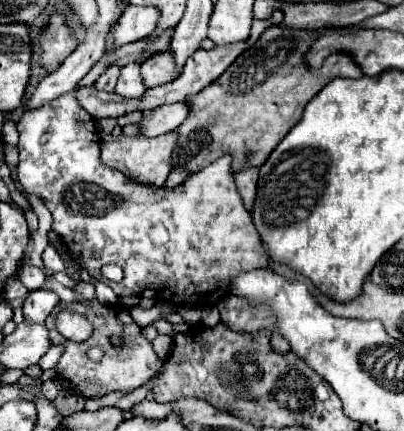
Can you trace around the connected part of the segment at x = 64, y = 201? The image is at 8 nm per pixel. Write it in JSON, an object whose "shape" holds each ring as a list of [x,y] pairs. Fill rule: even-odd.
{"shape":[[[75,87],[73,91],[37,107],[37,109],[29,109],[25,111],[25,115],[21,117],[21,121],[17,123],[17,131],[19,131],[19,171],[17,171],[17,179],[21,183],[21,187],[27,191],[27,193],[33,193],[37,195],[39,199],[43,199],[43,203],[47,205],[47,209],[51,211],[53,215],[53,231],[57,231],[61,235],[61,239],[65,241],[65,245],[69,247],[75,263],[79,267],[85,267],[89,271],[89,275],[97,277],[99,281],[103,281],[105,285],[109,285],[115,295],[119,297],[127,297],[127,295],[139,295],[139,297],[153,297],[155,301],[163,301],[163,303],[169,303],[169,305],[183,305],[183,303],[217,303],[219,299],[223,299],[227,295],[227,275],[235,275],[235,271],[243,271],[243,269],[251,269],[251,267],[267,267],[267,251],[259,239],[259,233],[255,231],[253,223],[251,223],[251,213],[245,209],[243,205],[243,199],[235,187],[235,179],[233,179],[233,171],[231,171],[231,163],[233,163],[233,157],[231,155],[223,155],[219,157],[217,161],[209,163],[205,169],[189,175],[181,185],[169,189],[169,187],[151,187],[151,185],[141,185],[129,177],[125,177],[121,171],[113,169],[113,167],[107,167],[103,161],[101,161],[101,147],[97,139],[99,139],[99,133],[95,129],[95,119],[79,105],[77,97],[75,97],[75,91],[79,87]],[[109,263],[117,263],[125,277],[123,281],[115,283],[115,281],[109,281],[105,279],[99,271],[103,265],[109,265]]]}

